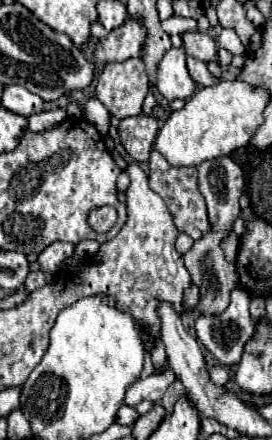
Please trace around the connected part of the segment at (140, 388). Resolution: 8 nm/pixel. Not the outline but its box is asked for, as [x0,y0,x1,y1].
[125,368,177,406]

